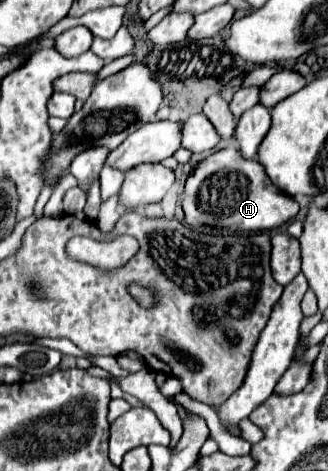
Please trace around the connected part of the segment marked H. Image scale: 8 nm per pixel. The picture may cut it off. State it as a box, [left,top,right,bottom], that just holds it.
[181,145,299,233]

